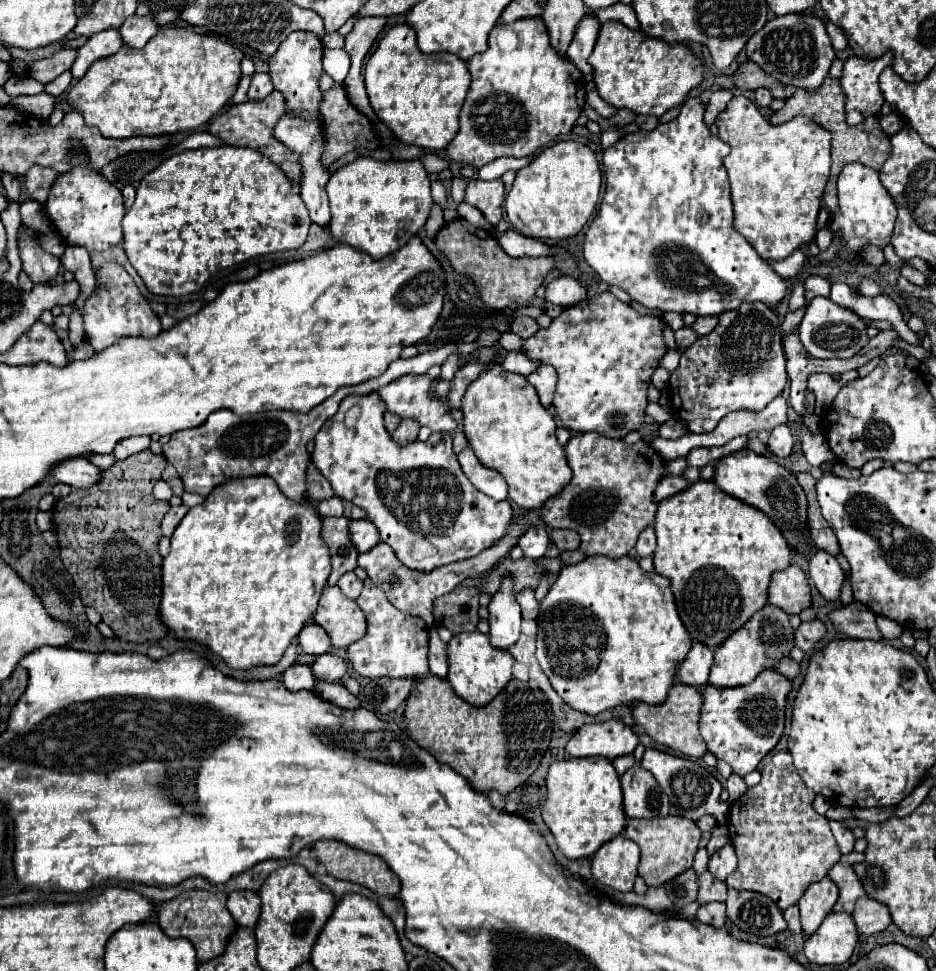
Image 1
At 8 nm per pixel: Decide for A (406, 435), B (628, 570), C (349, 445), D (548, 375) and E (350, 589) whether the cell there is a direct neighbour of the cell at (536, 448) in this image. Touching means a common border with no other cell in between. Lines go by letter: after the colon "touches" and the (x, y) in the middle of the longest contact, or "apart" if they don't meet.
A: apart
B: apart
C: touches (512, 504)
D: touches (537, 394)
E: apart

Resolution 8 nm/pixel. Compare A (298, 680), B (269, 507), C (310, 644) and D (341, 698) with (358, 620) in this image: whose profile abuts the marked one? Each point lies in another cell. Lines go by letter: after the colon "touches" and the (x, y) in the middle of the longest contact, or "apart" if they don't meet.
A: apart
B: touches (317, 602)
C: touches (324, 631)
D: apart

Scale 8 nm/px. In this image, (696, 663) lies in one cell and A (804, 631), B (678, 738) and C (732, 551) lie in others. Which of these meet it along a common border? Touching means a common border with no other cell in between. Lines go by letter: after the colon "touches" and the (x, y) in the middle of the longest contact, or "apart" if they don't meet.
A: apart
B: touches (688, 684)
C: touches (703, 644)

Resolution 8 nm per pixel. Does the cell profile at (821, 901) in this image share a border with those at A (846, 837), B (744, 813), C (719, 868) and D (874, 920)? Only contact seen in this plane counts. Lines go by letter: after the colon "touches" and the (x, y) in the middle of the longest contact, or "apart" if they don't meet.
A: apart
B: touches (809, 885)
C: apart
D: apart

